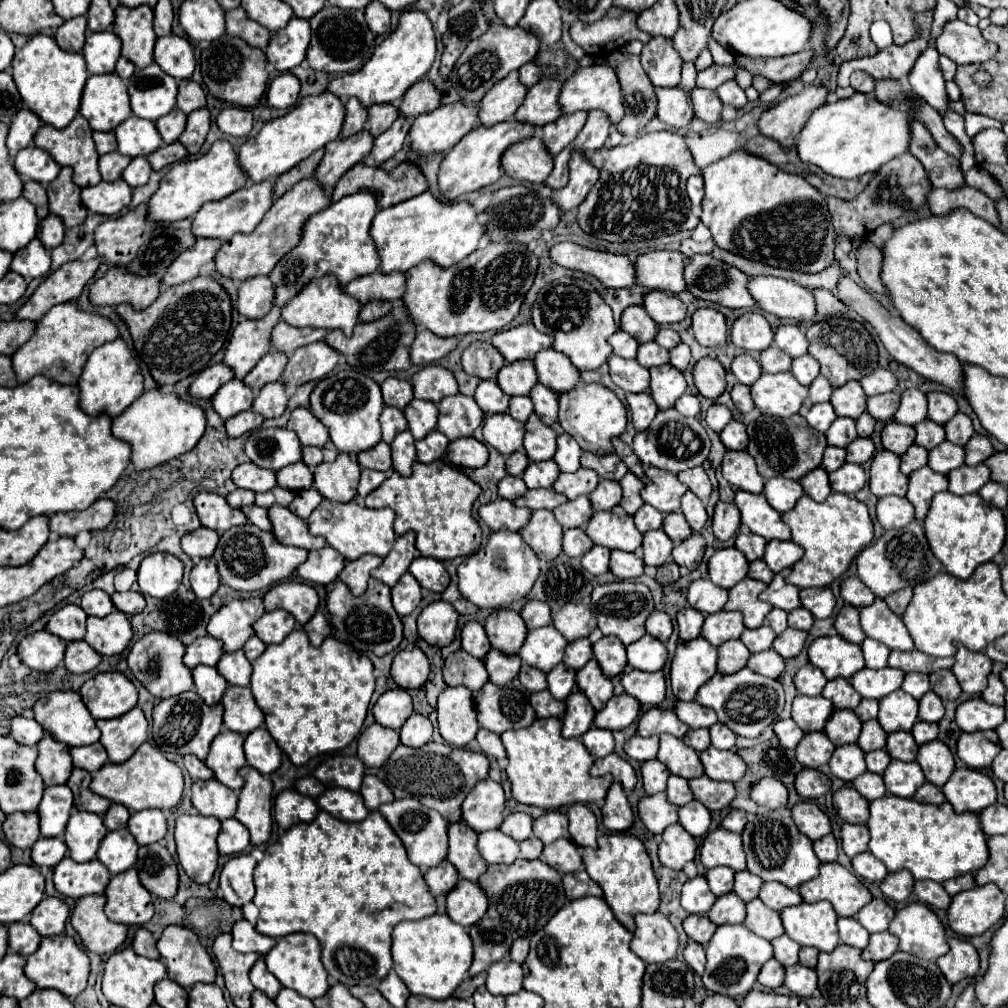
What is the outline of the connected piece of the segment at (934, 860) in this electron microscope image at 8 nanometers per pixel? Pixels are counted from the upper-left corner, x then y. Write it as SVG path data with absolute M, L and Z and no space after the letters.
M886 794L870 802L870 852L886 866L918 866L906 868L914 874L914 880L946 882L962 874L974 874L988 862L986 836L980 828L980 820L974 812L956 814L952 804L940 806L920 804L912 798L898 798Z

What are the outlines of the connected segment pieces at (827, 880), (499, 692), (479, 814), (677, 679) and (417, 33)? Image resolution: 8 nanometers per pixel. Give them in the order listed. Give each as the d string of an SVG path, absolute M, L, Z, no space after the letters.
M838 862L820 864L820 876L800 886L806 902L828 900L838 916L856 916L856 912L872 900L870 890Z
M486 682L486 686L474 694L474 702L478 724L496 734L528 728L536 720L528 694L514 688L500 688L492 682Z
M480 780L462 802L462 820L480 832L494 830L504 820L504 790L498 782Z
M698 636L692 642L678 644L674 660L670 664L670 684L672 684L672 692L678 700L684 700L684 702L694 700L698 688L702 684L706 684L708 678L712 678L714 674L716 674L716 648L708 640Z
M416 10L404 12L400 16L398 28L380 46L376 46L372 58L358 72L336 76L326 86L326 90L338 96L340 100L356 96L362 108L370 108L374 104L392 104L398 102L412 84L426 76L434 58L436 58L436 36L428 16Z

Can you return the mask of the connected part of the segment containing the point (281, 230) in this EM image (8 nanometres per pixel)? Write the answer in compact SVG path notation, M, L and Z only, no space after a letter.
M314 178L300 180L272 204L272 208L268 210L268 216L264 216L256 232L250 232L248 236L236 234L232 236L232 240L226 240L226 244L218 248L214 258L216 270L224 278L240 280L240 282L254 276L270 274L272 268L276 266L276 260L280 260L286 252L290 252L298 244L304 220L308 220L308 216L312 216L314 212L320 212L328 204L330 204L330 196L324 192L324 188L320 188L320 184Z

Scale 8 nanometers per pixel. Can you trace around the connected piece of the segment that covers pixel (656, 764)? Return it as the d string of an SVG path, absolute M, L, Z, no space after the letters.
M648 760L642 764L642 780L646 794L658 794L666 790L666 780L670 776L668 768L660 760Z

